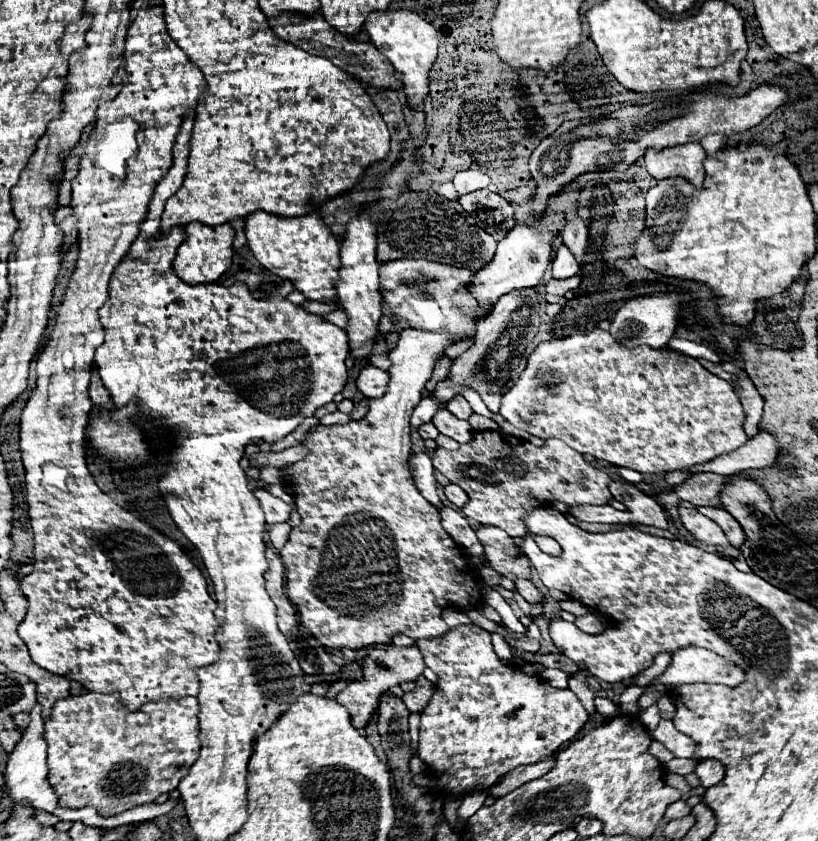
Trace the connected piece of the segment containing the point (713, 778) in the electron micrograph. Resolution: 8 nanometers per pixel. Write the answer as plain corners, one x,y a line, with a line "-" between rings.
702,760
696,766
696,776
702,786
714,786
724,778
724,766
718,760

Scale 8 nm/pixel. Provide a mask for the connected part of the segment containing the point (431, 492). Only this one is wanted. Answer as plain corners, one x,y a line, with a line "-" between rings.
426,452
412,454
410,456
410,468
412,468
412,476
416,480
416,486
420,488
424,498
430,500
438,508
444,506
444,502
436,494
436,480
434,480
434,468
432,468
430,456

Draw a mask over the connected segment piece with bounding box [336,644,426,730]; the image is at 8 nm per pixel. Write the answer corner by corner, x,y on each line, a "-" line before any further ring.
388,644
388,646
382,646
382,648
372,648
370,656
366,658
364,662
364,678
358,680
358,682
352,682
348,684
336,698
338,704
342,704
348,714
350,714
350,722
354,724
354,728
362,730
368,720
374,716
374,710
378,706
378,694
382,694
382,690
388,690
390,686
396,686
400,682
406,682
406,680
416,680
418,676
422,676
426,664
422,660
422,654
418,650
418,646
412,646
412,648
404,648
404,646
394,646
394,644

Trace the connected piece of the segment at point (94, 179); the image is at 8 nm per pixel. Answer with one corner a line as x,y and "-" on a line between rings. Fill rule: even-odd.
160,6
138,12
138,18
128,28
122,64
116,74
122,90
108,102
106,110
112,120
128,116
140,126
138,150
132,158
128,158
128,174
124,180
110,176
88,158
82,158
82,168
72,180
72,208
78,222
78,260
60,304
56,326
38,356
38,386
22,410
20,422
20,452
26,468
28,516
34,532
34,570
20,580
22,592
28,598
28,612
18,628
18,634
40,668
74,680
90,692
118,694
120,702
124,702
130,712
136,712
148,700
198,694
198,666
210,664
218,656
218,642
214,638
218,630
218,622
214,618
216,602
210,598
206,580
198,566
192,564
174,540
154,530
130,510
118,506
96,486
86,466
84,450
84,432
92,410
88,384
94,352
104,340
98,310
108,300
110,276
118,262
130,252
140,224
144,222
152,192
158,180
172,166
172,146
176,134
180,132
184,114
198,106
206,84
200,68
188,62
188,56
184,56
178,44
168,36

